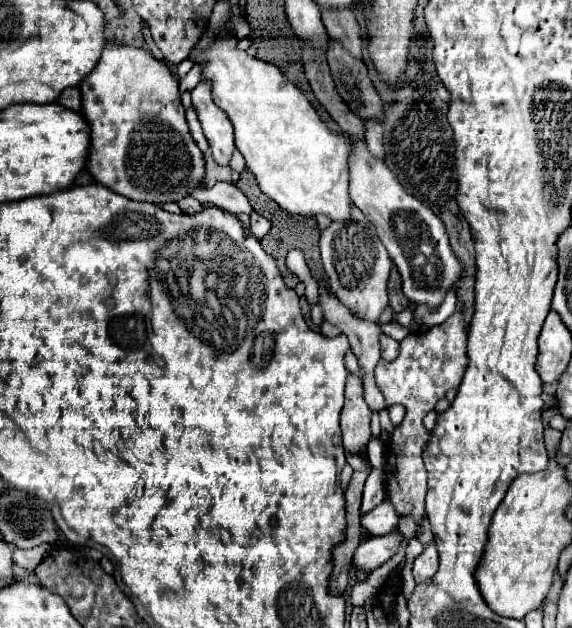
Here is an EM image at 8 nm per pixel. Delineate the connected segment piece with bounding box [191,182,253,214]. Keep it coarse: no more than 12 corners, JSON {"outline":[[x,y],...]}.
{"outline":[[235,184],[193,189],[191,196],[231,214],[253,212]]}

